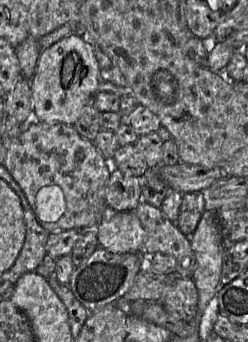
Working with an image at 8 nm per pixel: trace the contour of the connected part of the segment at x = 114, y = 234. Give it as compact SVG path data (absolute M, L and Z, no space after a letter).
M112 212L95 228L100 247L116 254L142 253L146 231L134 212Z

